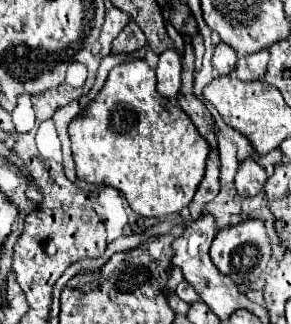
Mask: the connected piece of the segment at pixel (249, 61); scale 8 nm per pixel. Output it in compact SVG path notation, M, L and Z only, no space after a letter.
M262 49L250 57L240 57L236 63L236 77L240 81L262 81L268 69L270 53L268 49Z

